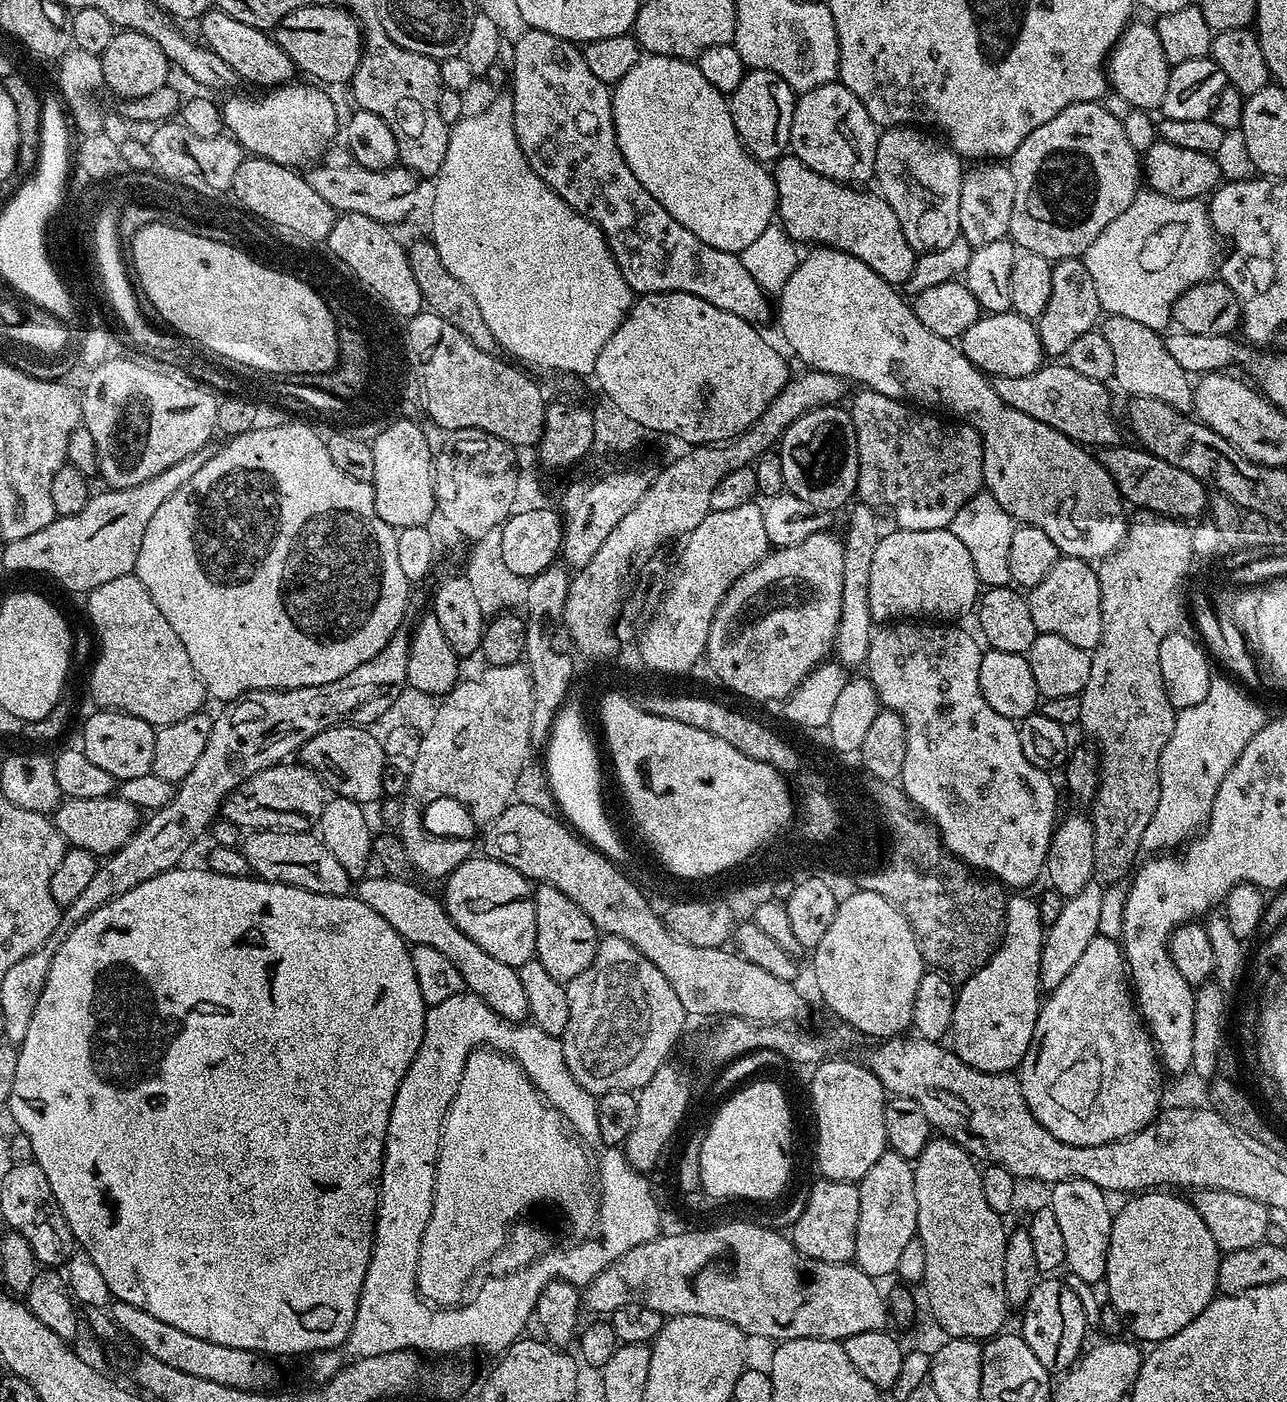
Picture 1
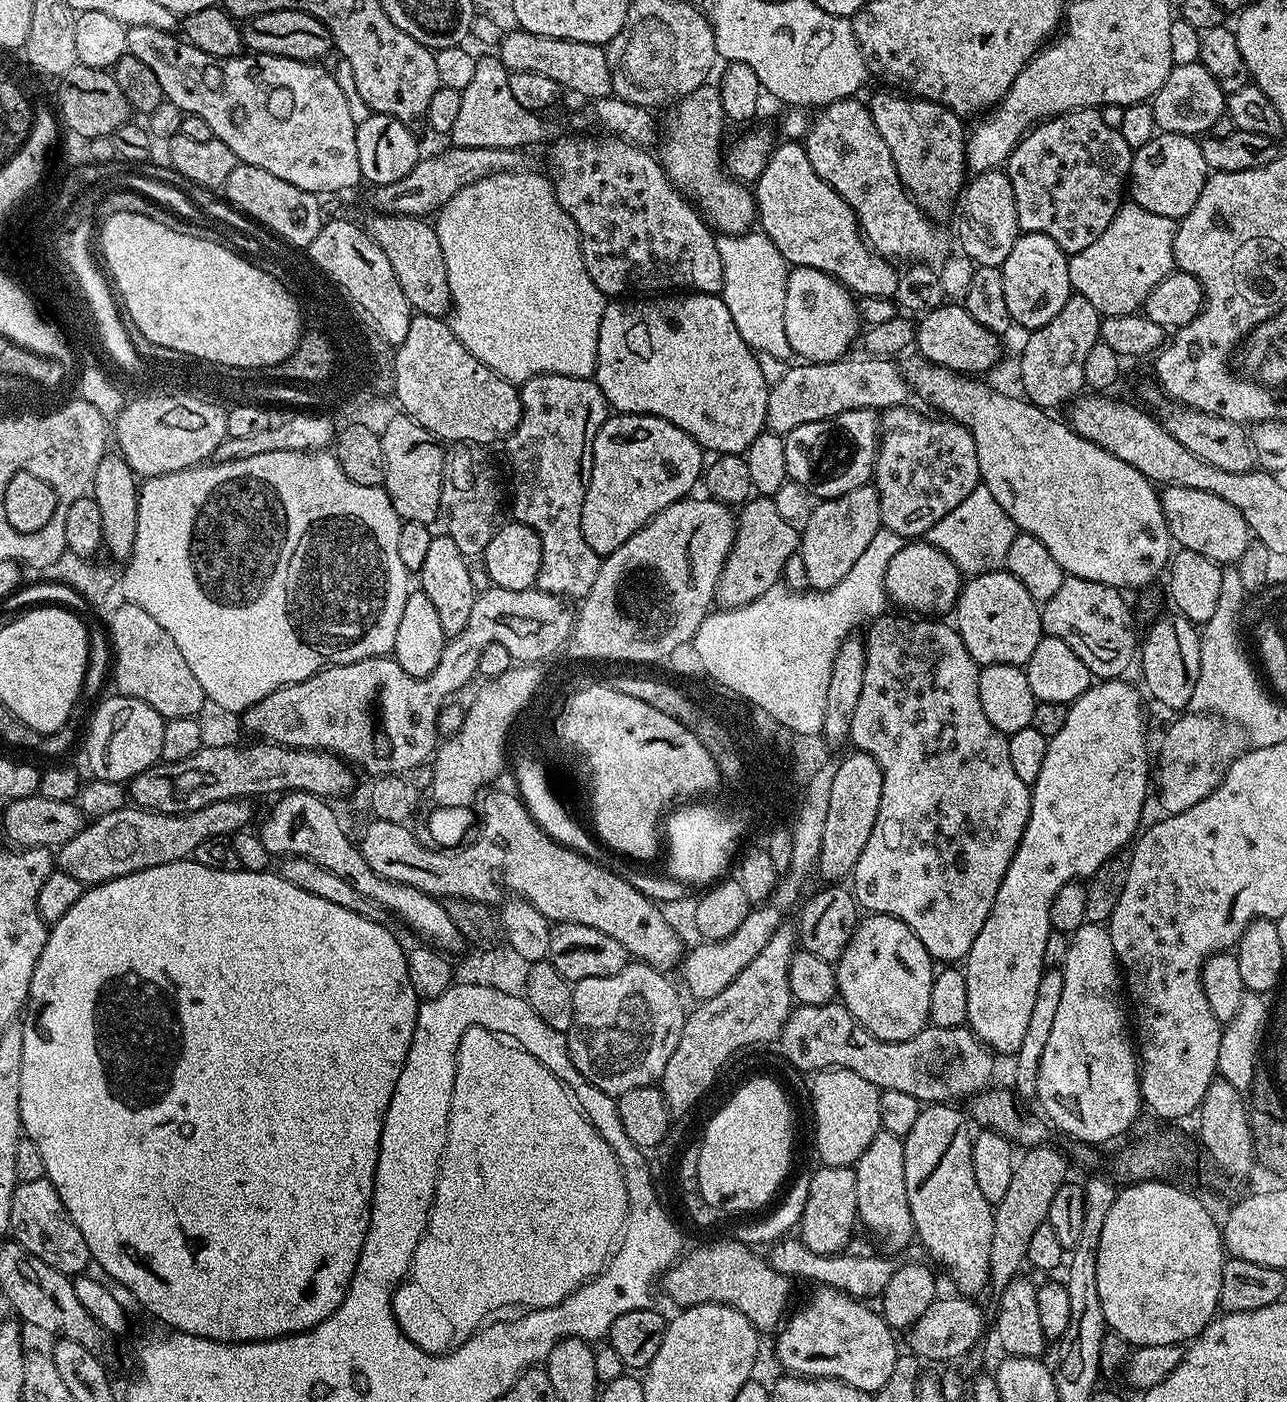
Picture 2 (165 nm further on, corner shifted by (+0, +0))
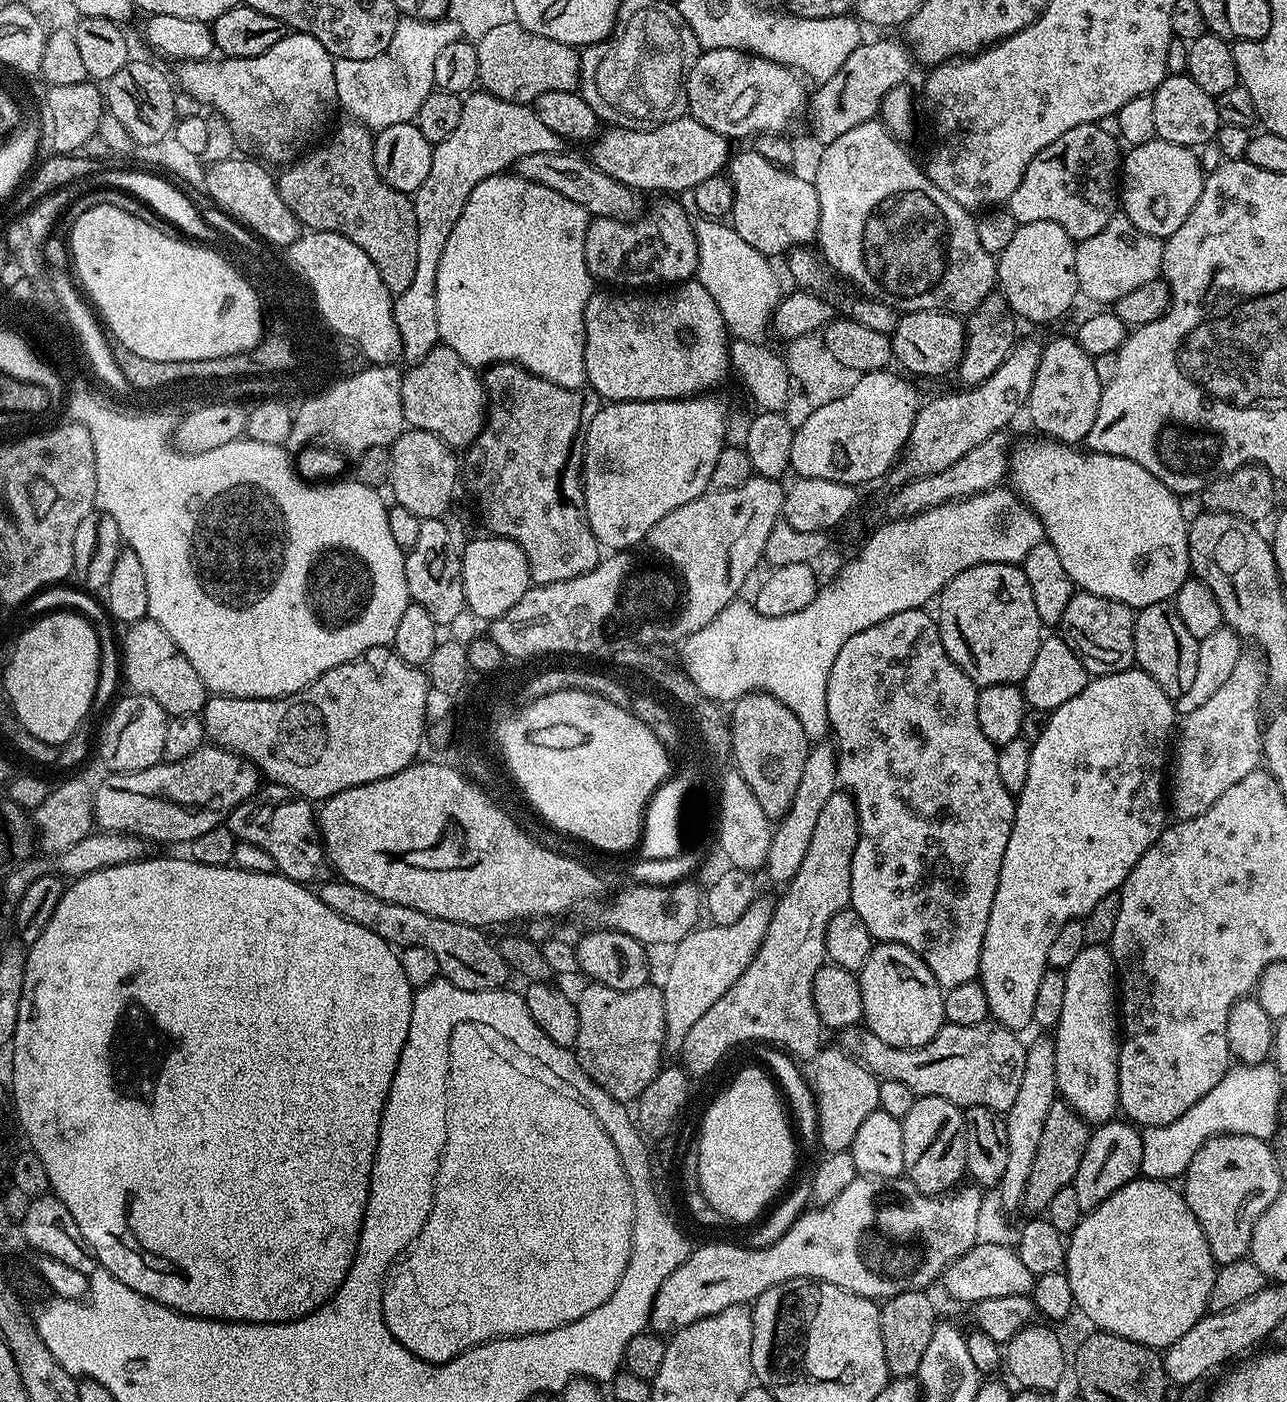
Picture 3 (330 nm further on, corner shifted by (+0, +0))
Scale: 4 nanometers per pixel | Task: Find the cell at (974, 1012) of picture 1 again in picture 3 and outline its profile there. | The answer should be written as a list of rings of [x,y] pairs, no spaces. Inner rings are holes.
[[[1133,666],[1125,670],[1125,672],[1115,672],[1109,676],[1098,676],[1089,679],[1087,686],[1082,690],[1082,694],[1074,694],[1074,698],[1070,698],[1070,702],[1058,706],[1055,712],[1049,715],[1046,730],[1042,730],[1042,738],[1031,741],[1030,775],[1026,777],[1026,786],[1018,793],[1018,799],[1016,800],[1016,817],[1014,818],[1012,829],[1010,830],[1010,842],[1006,842],[1006,854],[1002,854],[1002,870],[998,874],[998,890],[994,890],[994,902],[990,910],[990,922],[986,922],[986,938],[982,938],[982,958],[980,959],[980,974],[978,979],[982,986],[982,990],[986,990],[988,1015],[991,1019],[995,1020],[996,1023],[1013,1030],[1021,1030],[1020,1028],[1024,1028],[1033,1023],[1034,998],[1037,997],[1038,982],[1041,981],[1045,969],[1048,968],[1050,945],[1053,944],[1054,938],[1058,938],[1058,930],[1062,930],[1062,926],[1066,926],[1066,922],[1088,916],[1090,910],[1094,910],[1094,906],[1098,906],[1098,902],[1102,898],[1106,898],[1111,892],[1117,891],[1120,885],[1124,883],[1124,879],[1130,874],[1130,870],[1134,870],[1138,858],[1142,858],[1142,854],[1146,854],[1146,850],[1151,844],[1155,844],[1156,840],[1163,834],[1166,827],[1166,819],[1164,820],[1164,812],[1166,816],[1166,761],[1170,756],[1170,741],[1173,739],[1174,729],[1177,727],[1177,724],[1178,713],[1173,697],[1168,696],[1166,690],[1162,690],[1162,686],[1158,686],[1158,682],[1154,682],[1154,678],[1150,678],[1150,674],[1146,674],[1140,671],[1139,667]]]

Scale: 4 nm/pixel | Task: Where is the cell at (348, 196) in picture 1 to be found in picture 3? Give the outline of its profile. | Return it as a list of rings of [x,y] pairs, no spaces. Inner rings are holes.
[[[561,150],[550,154],[526,154],[526,158],[518,158],[514,165],[515,175],[526,178],[530,182],[538,182],[542,186],[550,186],[550,190],[558,190],[562,198],[570,198],[570,202],[578,202],[588,211],[589,217],[614,218],[615,220],[631,220],[645,211],[641,193],[635,188],[627,188],[622,182],[610,178],[602,170],[598,170],[591,159],[575,156],[572,152]]]

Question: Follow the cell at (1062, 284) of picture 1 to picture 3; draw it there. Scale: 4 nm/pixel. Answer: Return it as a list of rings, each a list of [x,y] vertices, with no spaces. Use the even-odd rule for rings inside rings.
[[[1071,335],[1060,336],[1044,344],[1034,386],[1030,386],[1026,416],[1028,412],[1041,437],[1076,446],[1087,441],[1090,426],[1094,426],[1094,418],[1098,418],[1098,402],[1103,393],[1104,385],[1100,383],[1098,370],[1094,370],[1093,357],[1088,356]]]

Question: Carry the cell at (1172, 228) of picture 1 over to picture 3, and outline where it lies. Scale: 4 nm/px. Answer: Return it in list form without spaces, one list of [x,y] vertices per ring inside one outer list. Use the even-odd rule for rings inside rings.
[[[1123,214],[1112,216],[1110,222],[1106,222],[1106,226],[1098,230],[1098,234],[1094,234],[1094,238],[1086,238],[1076,244],[1076,277],[1080,283],[1080,292],[1097,300],[1100,303],[1097,305],[1115,305],[1116,300],[1130,294],[1130,290],[1138,290],[1138,286],[1143,286],[1145,282],[1155,280],[1161,275],[1163,253],[1161,237],[1142,234],[1142,230],[1138,230],[1138,226],[1134,226],[1134,222],[1130,222]]]

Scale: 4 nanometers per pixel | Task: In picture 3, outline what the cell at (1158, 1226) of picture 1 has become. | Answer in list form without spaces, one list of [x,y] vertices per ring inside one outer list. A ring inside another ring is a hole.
[[[1137,1178],[1114,1190],[1097,1208],[1081,1215],[1078,1226],[1067,1237],[1064,1253],[1063,1271],[1070,1278],[1076,1308],[1093,1324],[1091,1327],[1155,1350],[1178,1342],[1206,1315],[1218,1267],[1198,1218],[1184,1201],[1183,1191],[1172,1187],[1176,1186],[1167,1180]]]

